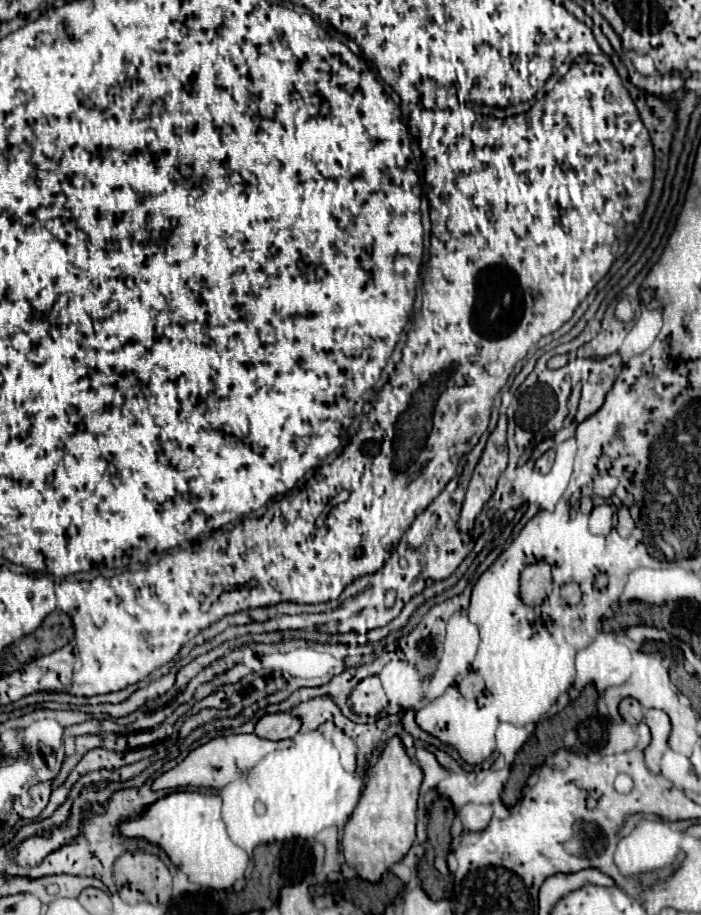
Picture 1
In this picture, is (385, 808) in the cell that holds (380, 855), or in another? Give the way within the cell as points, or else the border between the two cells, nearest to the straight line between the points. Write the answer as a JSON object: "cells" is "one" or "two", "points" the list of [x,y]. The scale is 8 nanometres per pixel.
{"cells":"one","points":[[388,832]]}

